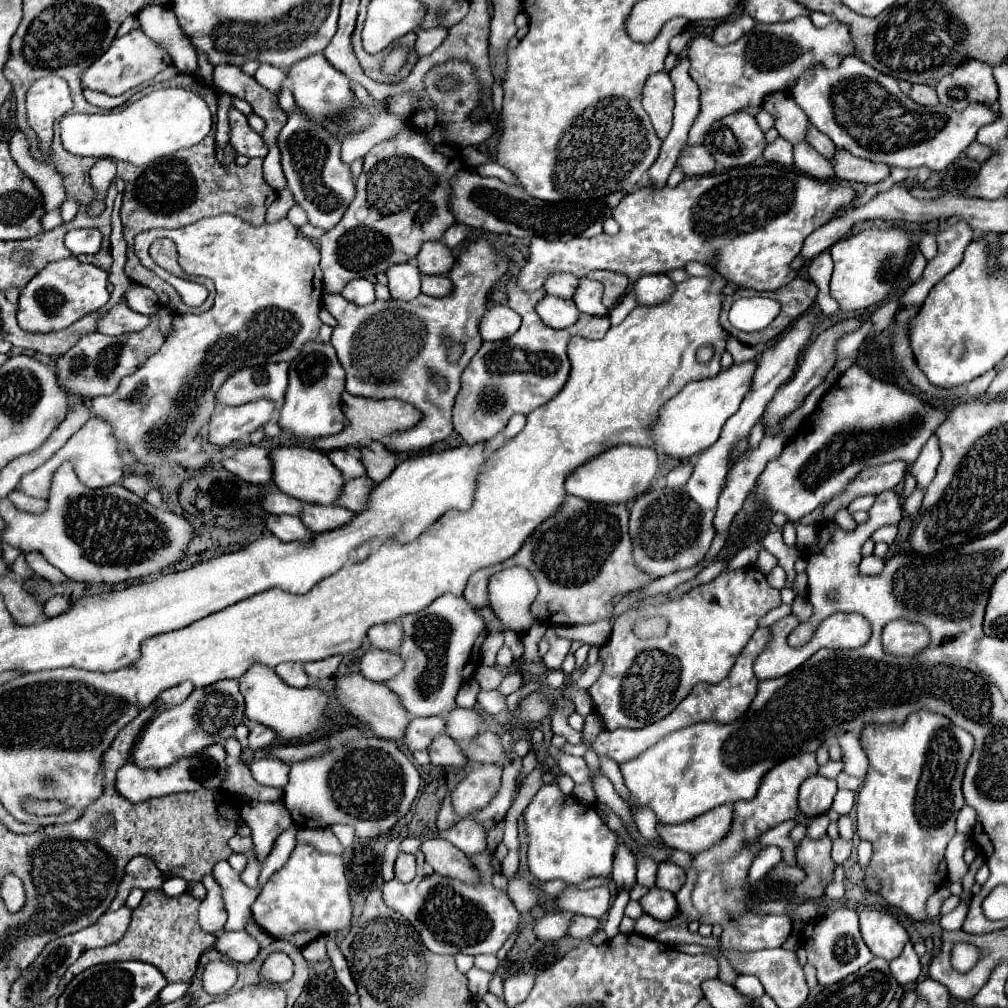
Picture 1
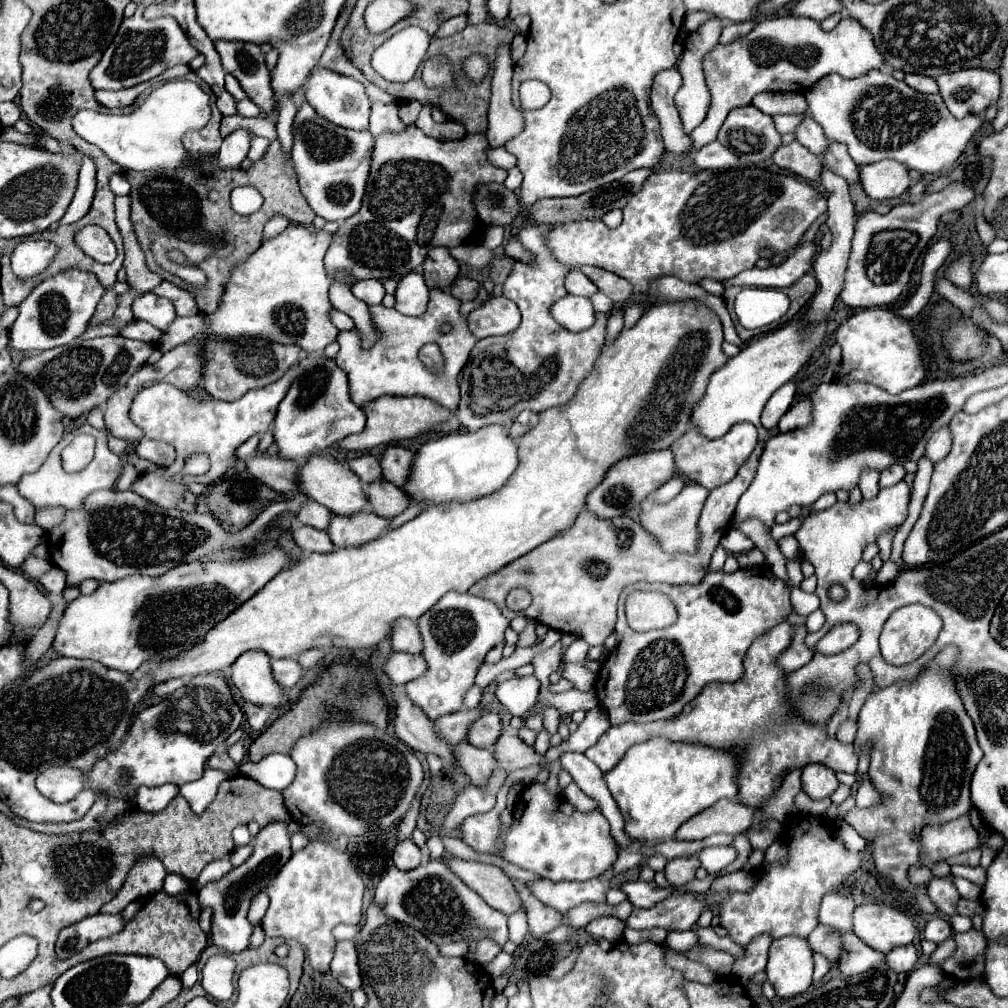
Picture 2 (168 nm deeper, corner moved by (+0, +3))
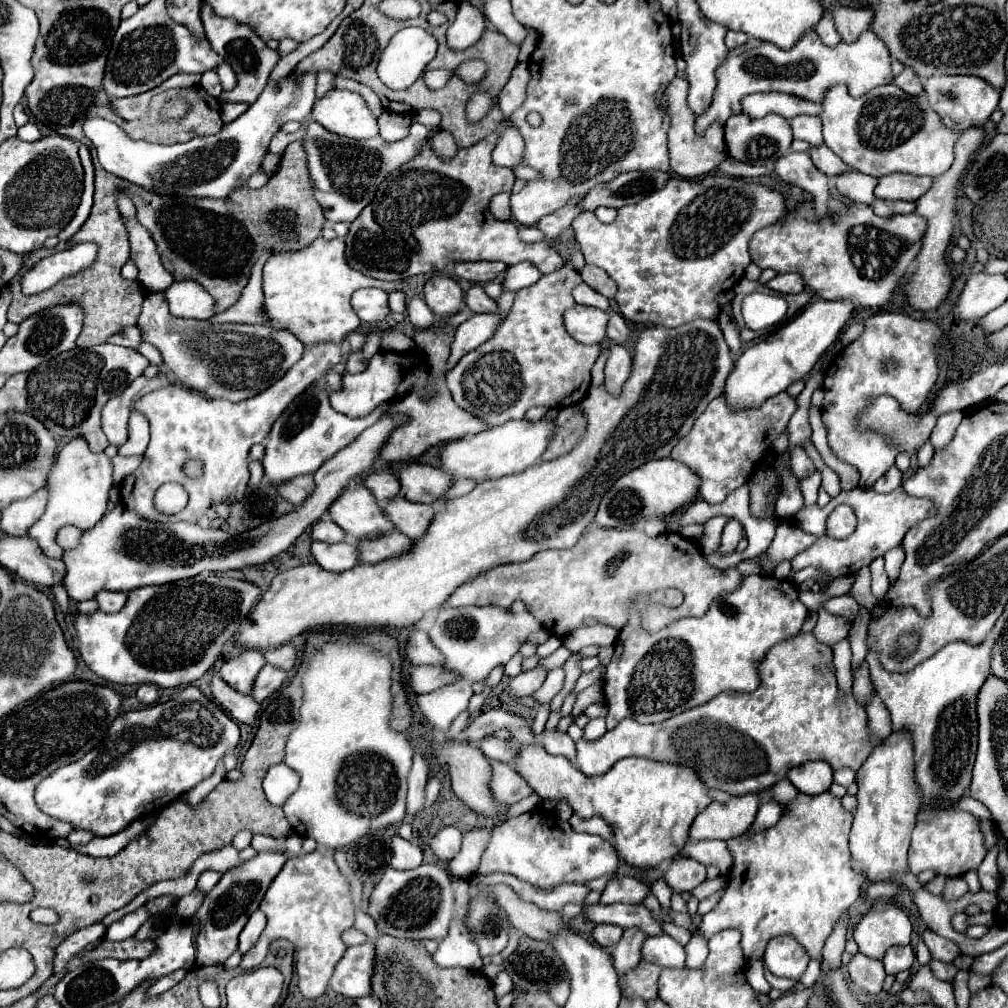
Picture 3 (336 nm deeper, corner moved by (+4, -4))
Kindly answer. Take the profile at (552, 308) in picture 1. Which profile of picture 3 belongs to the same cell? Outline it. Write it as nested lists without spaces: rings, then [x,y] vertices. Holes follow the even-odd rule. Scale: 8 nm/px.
[[[574,305],[574,307],[564,311],[566,331],[576,341],[586,343],[586,345],[604,341],[606,321],[608,321],[608,315],[602,309],[588,307],[588,305]]]

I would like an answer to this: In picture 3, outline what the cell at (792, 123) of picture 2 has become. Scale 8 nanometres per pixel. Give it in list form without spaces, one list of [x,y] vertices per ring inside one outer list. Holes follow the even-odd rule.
[[[798,115],[798,117],[790,119],[790,123],[792,123],[792,135],[794,135],[794,139],[808,141],[810,145],[820,145],[822,143],[820,117]]]

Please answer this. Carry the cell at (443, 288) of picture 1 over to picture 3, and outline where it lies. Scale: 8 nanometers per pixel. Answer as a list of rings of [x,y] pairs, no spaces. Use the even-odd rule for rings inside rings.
[[[472,285],[466,295],[464,295],[464,305],[468,309],[472,309],[474,313],[488,313],[488,311],[494,311],[496,309],[496,303],[494,299],[490,299],[480,285]]]

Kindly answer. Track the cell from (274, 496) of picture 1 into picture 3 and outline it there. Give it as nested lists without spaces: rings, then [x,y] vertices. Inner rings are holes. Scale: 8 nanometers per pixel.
[[[324,517],[312,525],[312,539],[322,541],[322,543],[340,543],[346,539],[346,535],[344,535],[344,531],[340,531],[340,527],[336,523],[332,523],[328,517]]]

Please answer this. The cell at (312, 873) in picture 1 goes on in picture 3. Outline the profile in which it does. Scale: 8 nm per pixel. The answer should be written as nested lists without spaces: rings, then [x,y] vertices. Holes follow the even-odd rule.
[[[312,851],[306,855],[290,857],[268,887],[260,909],[268,919],[266,929],[262,931],[258,943],[242,957],[240,967],[244,971],[260,967],[270,943],[276,939],[288,939],[296,947],[296,971],[300,977],[298,987],[302,995],[308,999],[320,997],[328,989],[328,979],[334,971],[334,965],[346,949],[340,933],[354,927],[356,907],[350,893],[350,881],[340,873],[330,855]]]

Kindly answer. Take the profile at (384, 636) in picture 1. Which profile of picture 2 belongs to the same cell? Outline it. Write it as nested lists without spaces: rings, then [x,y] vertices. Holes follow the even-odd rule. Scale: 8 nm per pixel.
[[[400,618],[392,628],[392,648],[394,652],[408,652],[408,654],[420,654],[424,650],[424,644],[420,640],[420,632],[416,624],[408,618]]]

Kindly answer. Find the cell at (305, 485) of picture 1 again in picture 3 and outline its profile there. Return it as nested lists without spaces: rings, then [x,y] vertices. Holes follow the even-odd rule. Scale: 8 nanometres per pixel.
[[[362,483],[348,485],[332,501],[328,513],[336,525],[356,539],[370,539],[392,529],[392,523],[384,517],[372,493]]]

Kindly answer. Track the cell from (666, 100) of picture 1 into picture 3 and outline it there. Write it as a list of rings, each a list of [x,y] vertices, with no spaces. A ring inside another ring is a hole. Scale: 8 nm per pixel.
[[[674,77],[670,81],[670,85],[664,91],[664,109],[670,117],[670,129],[668,129],[668,155],[670,155],[670,169],[680,175],[680,177],[700,177],[710,173],[712,169],[716,169],[716,165],[728,157],[726,147],[724,147],[724,129],[722,125],[712,125],[704,137],[698,137],[694,133],[694,115],[692,111],[686,109],[686,95],[688,95],[688,81]]]

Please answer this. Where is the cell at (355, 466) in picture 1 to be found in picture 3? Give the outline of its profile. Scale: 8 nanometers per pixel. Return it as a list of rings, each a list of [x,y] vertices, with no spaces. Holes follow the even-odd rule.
[[[378,471],[378,473],[370,473],[364,477],[364,487],[368,487],[372,491],[372,495],[376,497],[378,503],[392,499],[396,495],[400,495],[400,483],[398,479],[388,473],[388,471]]]

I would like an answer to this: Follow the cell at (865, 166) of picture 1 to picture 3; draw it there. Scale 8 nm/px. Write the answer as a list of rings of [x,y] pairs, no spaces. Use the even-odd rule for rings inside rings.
[[[890,173],[878,179],[878,185],[874,189],[876,199],[884,201],[916,201],[920,195],[924,195],[932,185],[930,177],[916,177],[908,173]]]

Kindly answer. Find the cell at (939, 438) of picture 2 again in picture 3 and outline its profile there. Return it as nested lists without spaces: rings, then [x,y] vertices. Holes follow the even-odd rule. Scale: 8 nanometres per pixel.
[[[950,411],[950,413],[940,415],[940,419],[938,419],[938,423],[930,435],[930,443],[936,451],[944,449],[952,441],[952,435],[956,433],[956,427],[960,425],[962,417],[964,417],[962,411]]]

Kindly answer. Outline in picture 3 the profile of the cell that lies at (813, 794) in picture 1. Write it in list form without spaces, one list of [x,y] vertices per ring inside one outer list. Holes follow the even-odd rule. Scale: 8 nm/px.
[[[808,761],[788,771],[792,785],[804,795],[820,795],[832,785],[832,769],[824,761]]]

